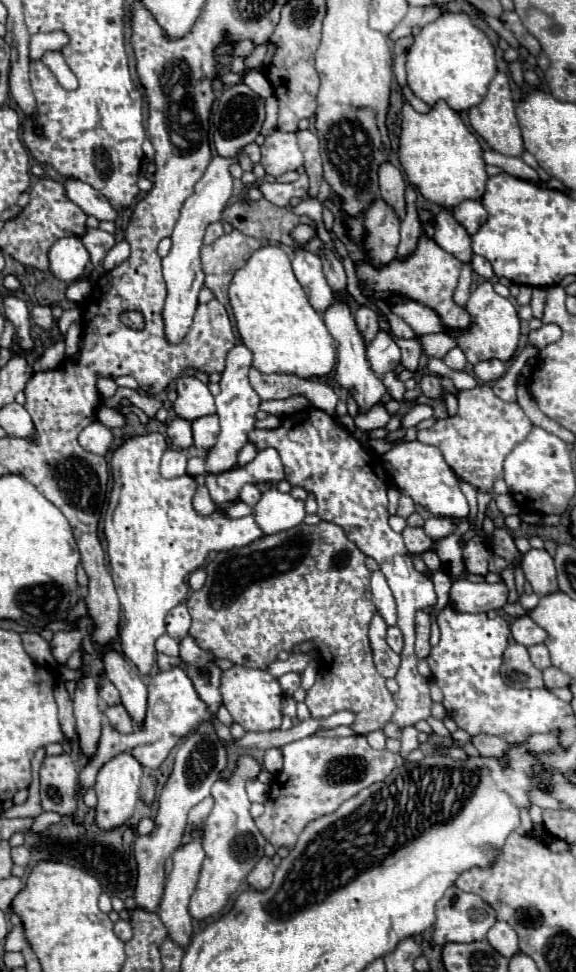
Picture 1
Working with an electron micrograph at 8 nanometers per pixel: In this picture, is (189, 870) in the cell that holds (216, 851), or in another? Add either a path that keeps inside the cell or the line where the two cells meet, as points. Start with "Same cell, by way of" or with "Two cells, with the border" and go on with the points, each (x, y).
Two cells, with the border (194, 922), (189, 914), (188, 905), (190, 897), (193, 895), (199, 881), (203, 860), (205, 860), (206, 856), (202, 843), (201, 828)

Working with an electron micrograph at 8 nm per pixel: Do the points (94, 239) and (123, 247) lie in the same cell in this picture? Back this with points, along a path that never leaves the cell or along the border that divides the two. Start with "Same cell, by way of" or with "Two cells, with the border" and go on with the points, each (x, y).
Two cells, with the border (104, 271), (104, 268), (102, 267), (103, 260), (105, 259), (107, 252), (109, 252), (109, 250), (111, 250), (111, 248), (119, 241), (119, 238)

